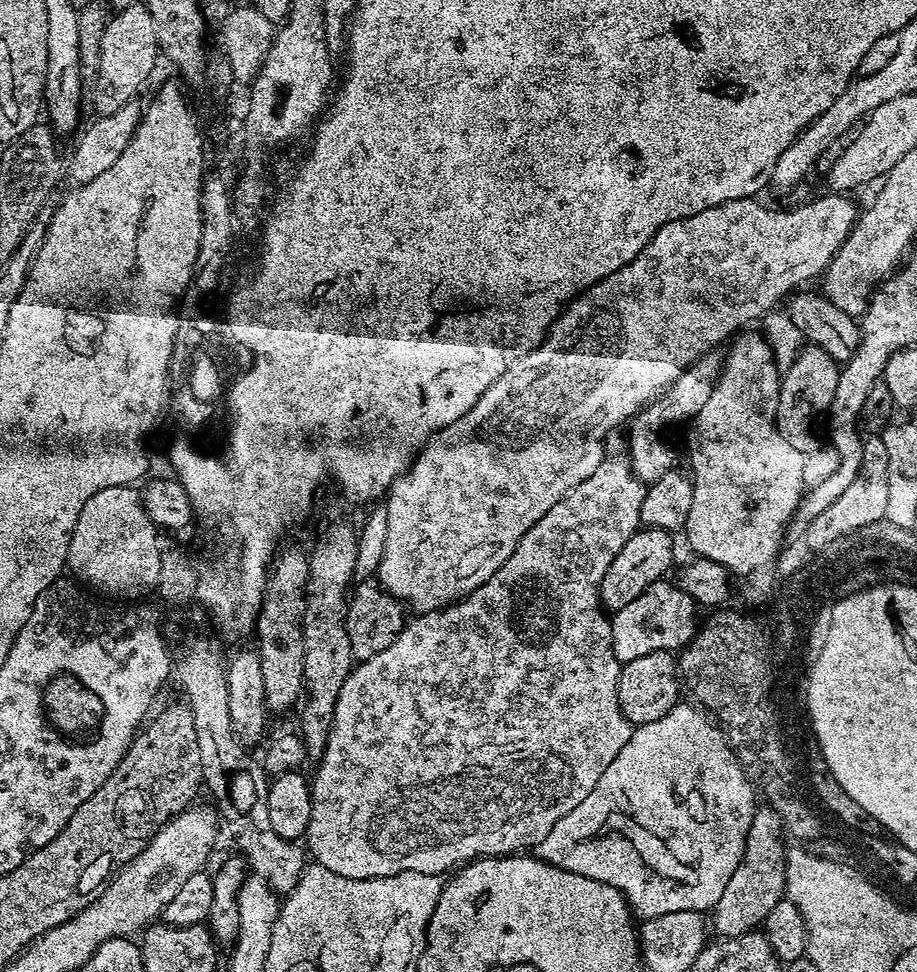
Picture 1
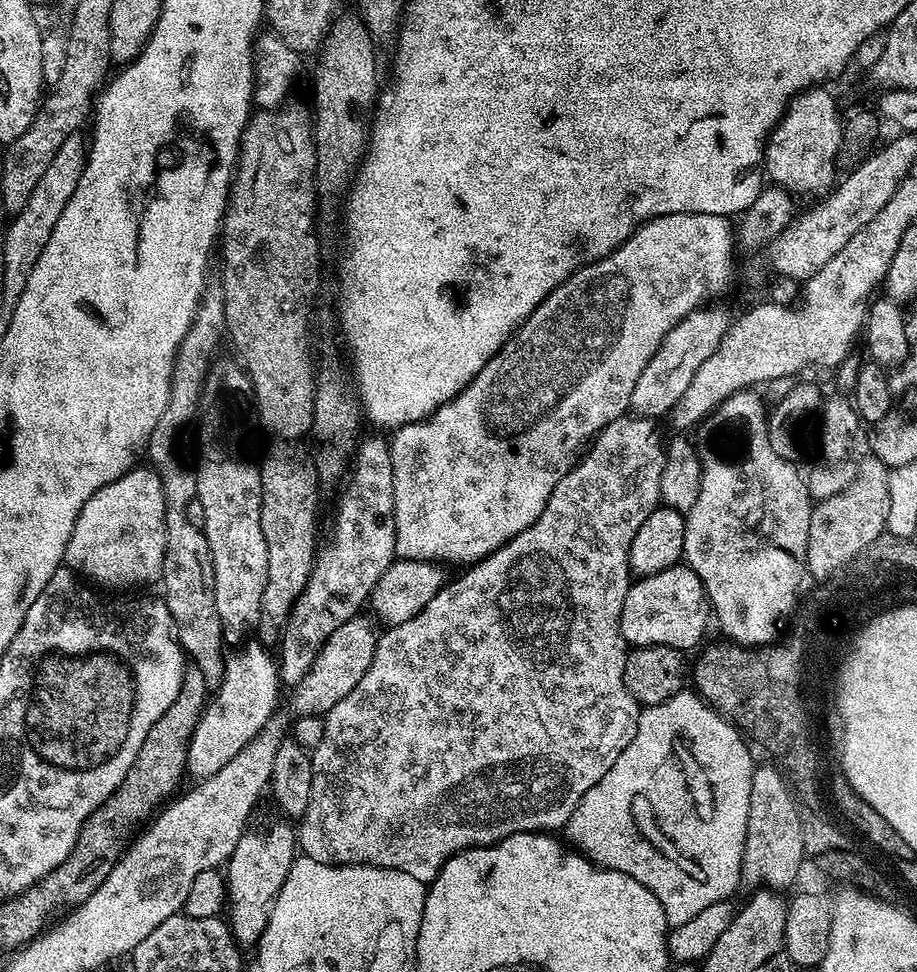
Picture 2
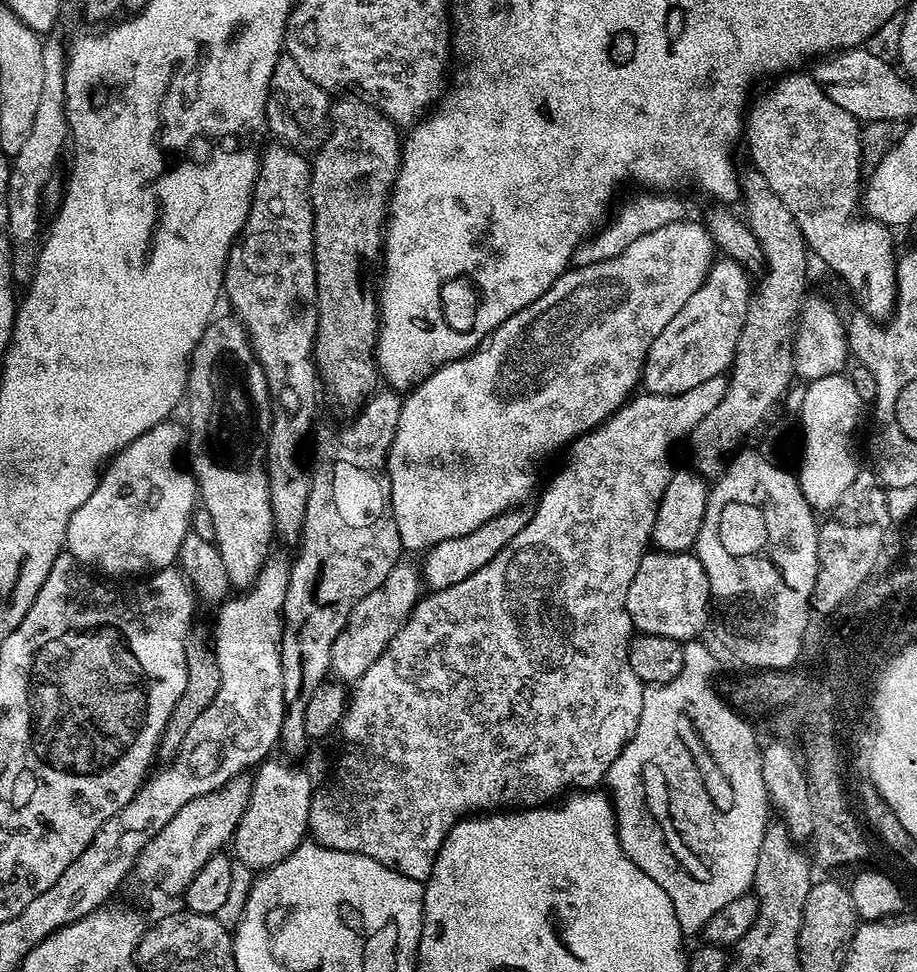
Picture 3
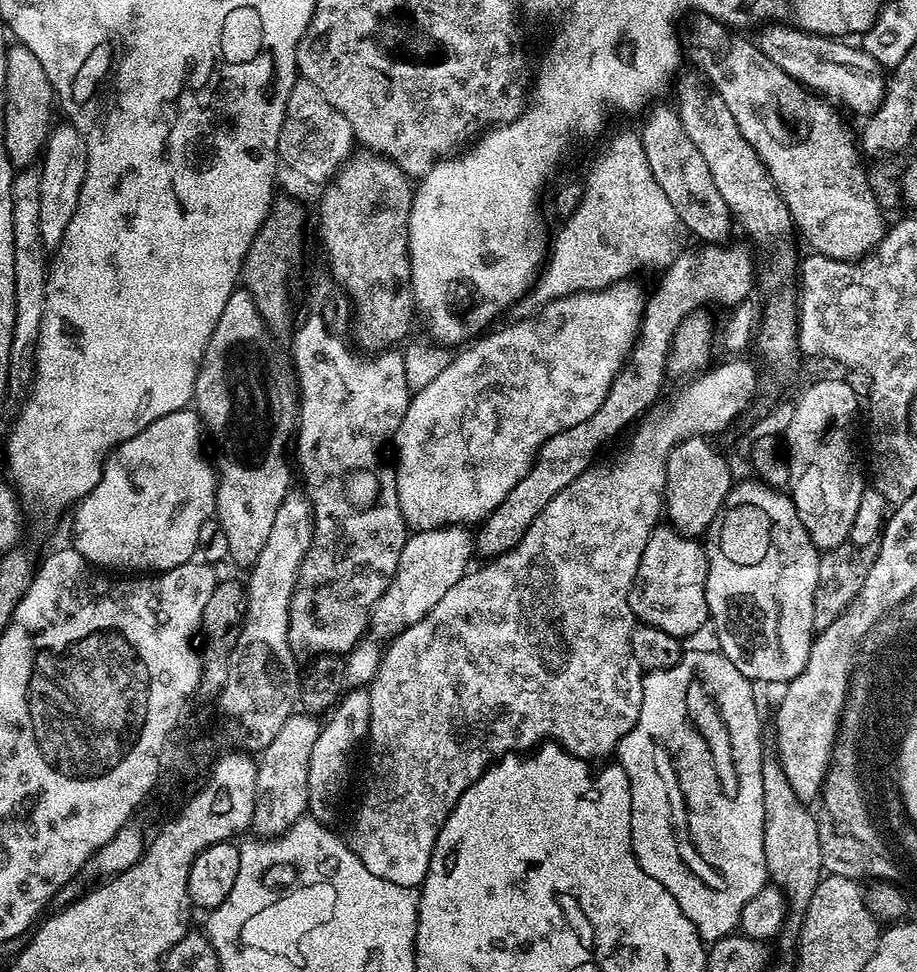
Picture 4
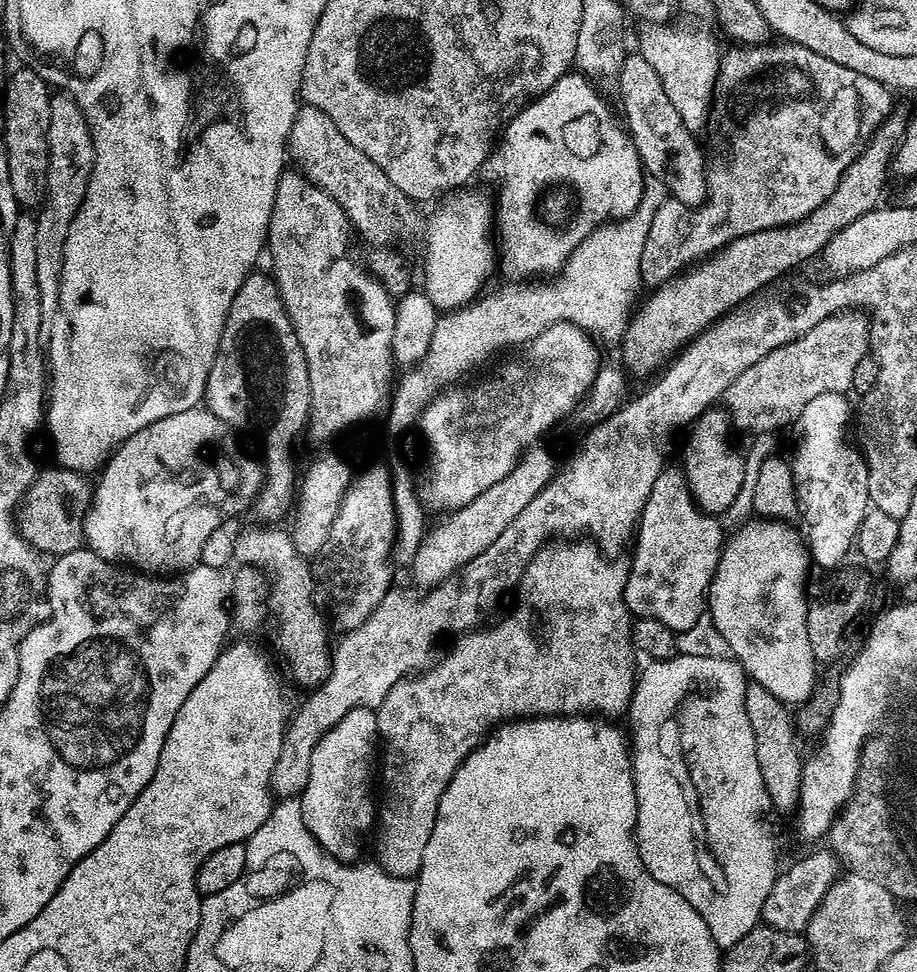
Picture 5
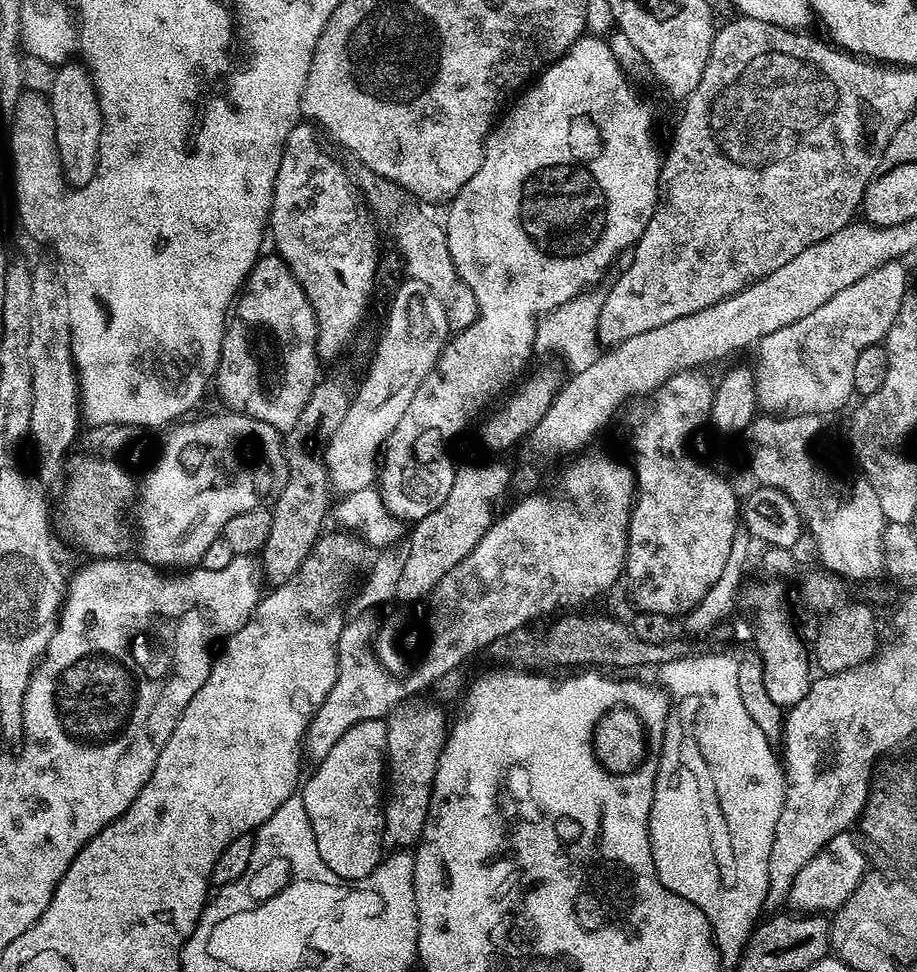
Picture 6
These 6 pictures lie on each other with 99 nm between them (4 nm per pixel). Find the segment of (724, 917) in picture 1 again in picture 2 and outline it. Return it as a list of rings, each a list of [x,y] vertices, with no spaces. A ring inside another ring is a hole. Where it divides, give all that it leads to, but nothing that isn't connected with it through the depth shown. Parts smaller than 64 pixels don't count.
[[[776,768],[758,769],[756,773],[751,783],[748,834],[744,843],[740,879],[748,890],[782,890],[796,874],[796,865],[799,864],[799,825],[787,792],[780,784],[783,774]]]

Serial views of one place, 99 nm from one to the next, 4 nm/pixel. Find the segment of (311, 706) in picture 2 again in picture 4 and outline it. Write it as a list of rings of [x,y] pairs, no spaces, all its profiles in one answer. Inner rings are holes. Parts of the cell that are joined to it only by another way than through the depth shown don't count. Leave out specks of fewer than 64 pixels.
[[[449,526],[425,532],[413,531],[402,546],[402,558],[398,558],[398,570],[390,578],[390,586],[378,598],[372,611],[370,632],[377,641],[388,642],[405,632],[414,622],[422,622],[434,606],[446,595],[446,590],[454,586],[464,573],[469,571],[468,564],[474,557],[474,536],[467,527]]]

